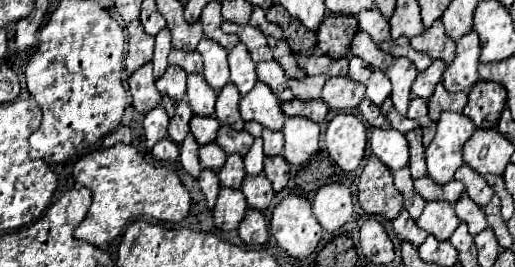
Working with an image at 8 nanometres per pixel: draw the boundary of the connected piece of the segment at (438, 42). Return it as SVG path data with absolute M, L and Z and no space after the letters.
M437 19L431 25L431 29L425 29L423 35L415 35L415 39L411 39L411 47L417 51L429 53L431 59L441 59L445 39L447 39L447 35L443 31L443 23L441 23L441 19Z

